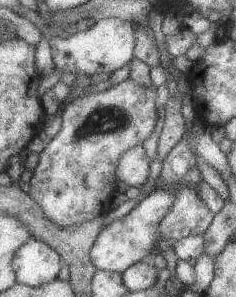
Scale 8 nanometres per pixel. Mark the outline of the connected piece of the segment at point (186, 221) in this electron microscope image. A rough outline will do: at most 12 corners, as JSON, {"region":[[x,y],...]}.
{"region":[[190,183],[166,184],[174,202],[160,239],[203,235],[213,214]]}

